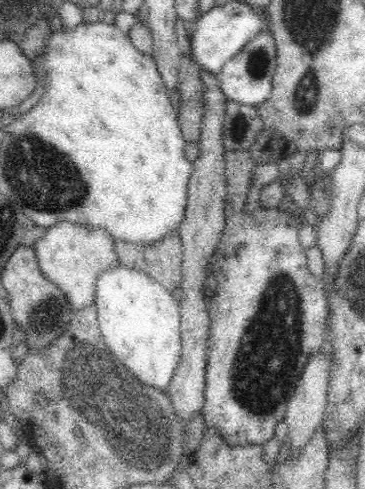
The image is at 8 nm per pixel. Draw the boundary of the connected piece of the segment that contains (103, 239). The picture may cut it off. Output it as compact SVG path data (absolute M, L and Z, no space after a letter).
M61 220L46 226L44 235L40 235L32 243L32 247L39 270L62 289L75 311L94 302L93 284L96 283L96 271L100 271L100 267L104 267L105 264L112 264L118 260L108 231L85 221Z

